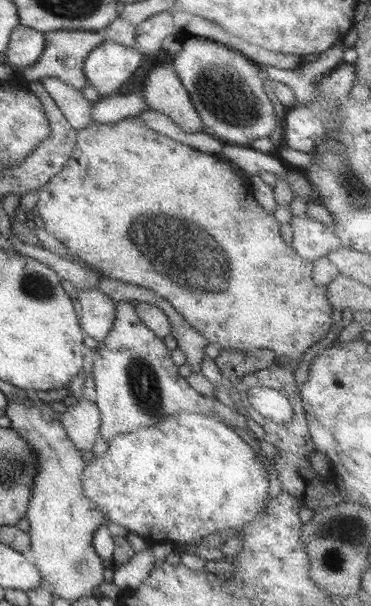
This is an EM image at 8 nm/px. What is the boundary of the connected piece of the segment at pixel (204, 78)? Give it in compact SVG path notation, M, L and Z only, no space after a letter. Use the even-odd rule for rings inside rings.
M185 36L173 55L173 65L195 111L215 137L241 146L253 139L270 137L277 125L277 116L263 89L264 79L252 60L214 39Z

